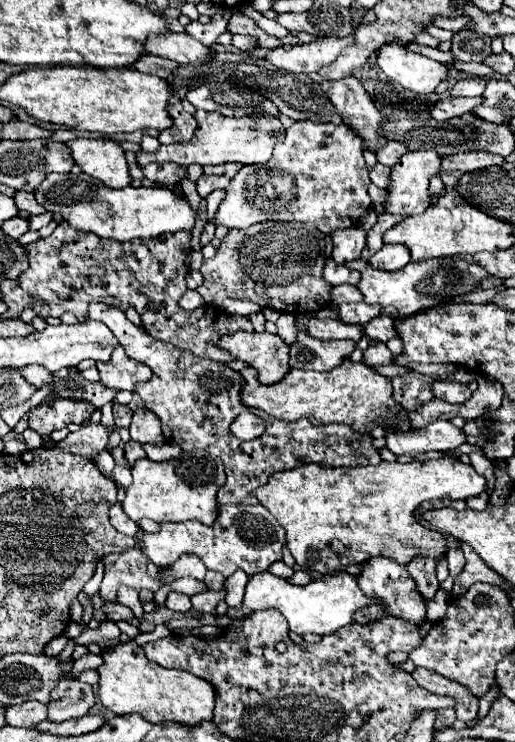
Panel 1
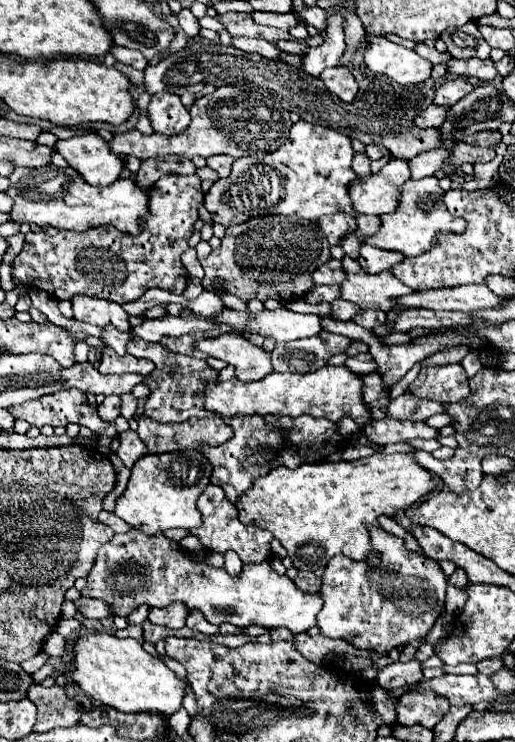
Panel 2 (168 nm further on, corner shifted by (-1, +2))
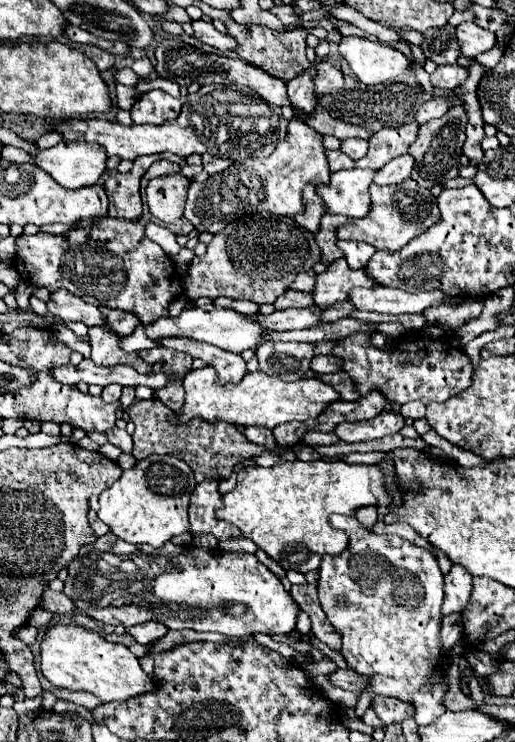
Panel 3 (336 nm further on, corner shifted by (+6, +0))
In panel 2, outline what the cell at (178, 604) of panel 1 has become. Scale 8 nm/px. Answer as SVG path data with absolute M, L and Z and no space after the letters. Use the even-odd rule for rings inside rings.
M176 602L176 606L166 606L166 608L156 608L156 610L149 610L148 620L152 624L160 624L160 626L168 626L168 628L184 628L186 622L186 610L184 606L180 606Z

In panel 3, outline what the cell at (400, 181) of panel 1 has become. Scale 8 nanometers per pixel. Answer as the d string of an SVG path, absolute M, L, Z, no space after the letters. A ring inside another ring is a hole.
M341 170L331 174L327 186L317 188L329 214L345 214L349 218L361 218L369 214L369 186L373 184L377 170Z

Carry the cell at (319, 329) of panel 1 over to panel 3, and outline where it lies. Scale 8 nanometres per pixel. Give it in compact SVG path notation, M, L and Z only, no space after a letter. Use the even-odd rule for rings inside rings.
M207 304L207 306L191 306L185 308L177 318L161 318L153 324L139 324L135 328L133 334L119 334L117 338L121 340L121 350L125 352L137 352L143 348L155 348L159 346L157 340L161 340L163 336L183 336L183 338L193 338L199 342L207 342L213 346L219 346L223 350L241 354L243 350L255 350L257 344L265 342L265 332L269 332L267 328L261 328L261 324L257 324L257 316L259 314L241 314L229 308L221 308L215 304Z

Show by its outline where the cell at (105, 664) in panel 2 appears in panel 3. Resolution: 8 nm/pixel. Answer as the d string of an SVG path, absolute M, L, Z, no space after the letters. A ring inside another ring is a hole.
M57 624L47 630L41 642L41 672L51 684L77 688L77 692L93 692L101 702L125 702L157 688L153 676L143 672L139 658L127 646L107 642L97 632L75 624Z

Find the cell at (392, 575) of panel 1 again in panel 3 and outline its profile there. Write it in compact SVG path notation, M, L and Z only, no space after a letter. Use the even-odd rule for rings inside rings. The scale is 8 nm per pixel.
M333 514L329 518L329 524L333 528L341 528L347 536L349 536L349 546L347 550L341 554L341 556L323 556L321 560L321 566L319 566L319 582L317 582L317 588L319 588L319 602L323 606L323 612L327 614L327 620L333 628L337 628L337 632L341 634L341 654L343 658L347 660L349 668L359 672L359 674L365 674L369 676L371 680L371 686L367 690L373 690L377 694L383 694L383 696L397 696L397 698L403 698L403 700L413 700L415 708L417 708L417 714L415 714L415 722L419 726L429 726L433 724L443 712L445 712L445 706L443 706L443 694L447 690L445 686L445 680L441 682L435 682L431 684L431 676L433 672L439 668L439 666L445 666L445 658L443 658L443 652L441 652L441 640L439 640L439 630L441 630L441 604L443 604L443 574L437 566L437 558L435 554L403 540L401 536L389 536L389 534L375 534L371 532L369 528L365 528L363 524L359 524L355 518L351 516L341 516L341 514Z

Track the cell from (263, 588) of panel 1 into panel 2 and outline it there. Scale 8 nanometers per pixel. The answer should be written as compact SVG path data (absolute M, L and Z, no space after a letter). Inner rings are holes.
M136 528L128 530L126 534L114 534L114 538L98 550L96 562L86 578L86 588L80 594L104 600L106 604L110 604L114 616L128 616L142 604L150 608L166 608L172 602L182 602L188 612L198 610L210 624L216 626L224 622L230 622L238 628L258 624L264 628L288 628L292 634L306 632L308 628L316 626L316 614L322 610L320 594L304 594L288 576L278 576L268 562L242 564L242 572L238 576L230 576L226 568L214 568L202 558L192 558L188 550L184 550L178 542L168 540L164 534L148 538Z

